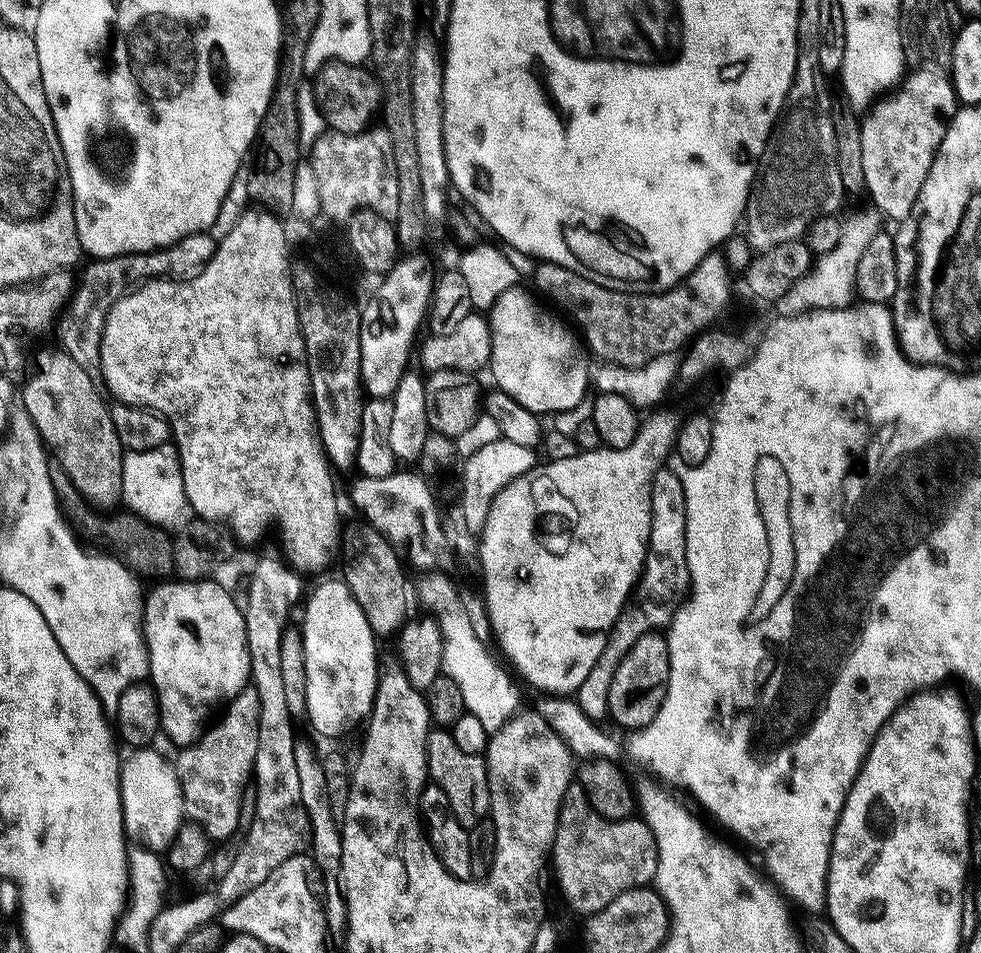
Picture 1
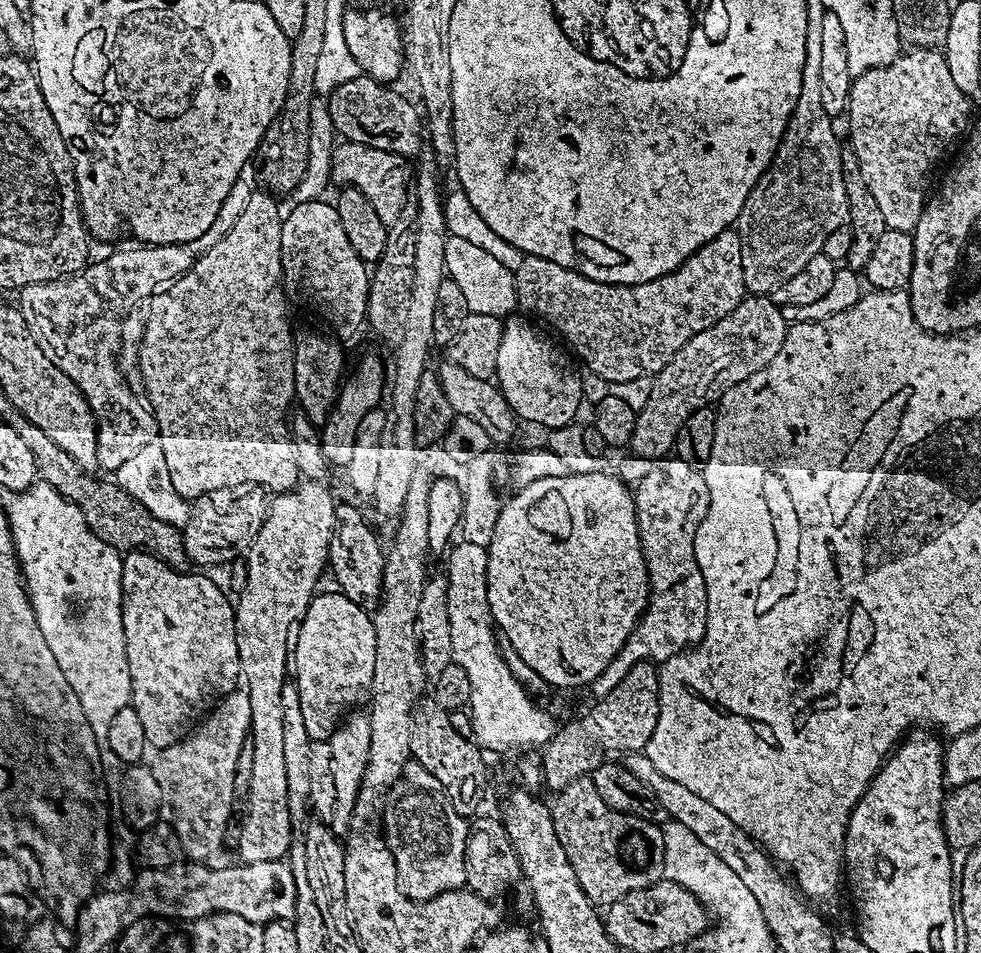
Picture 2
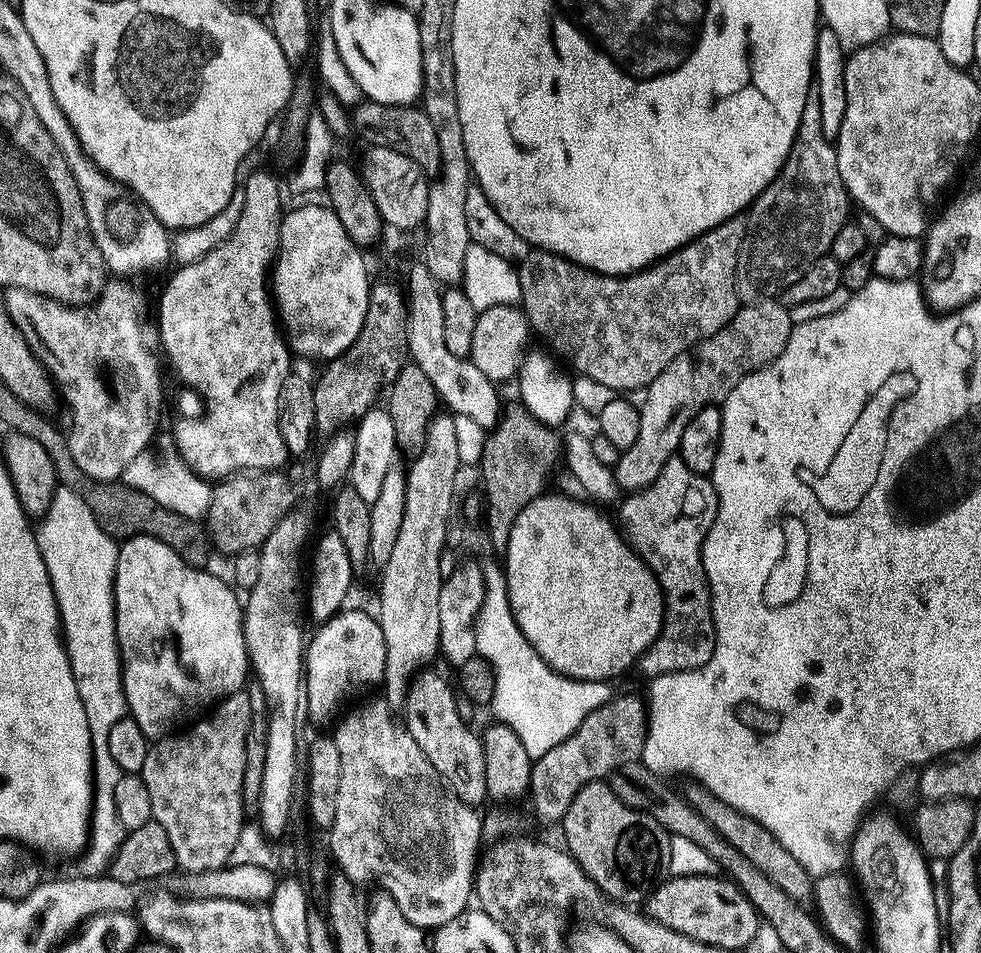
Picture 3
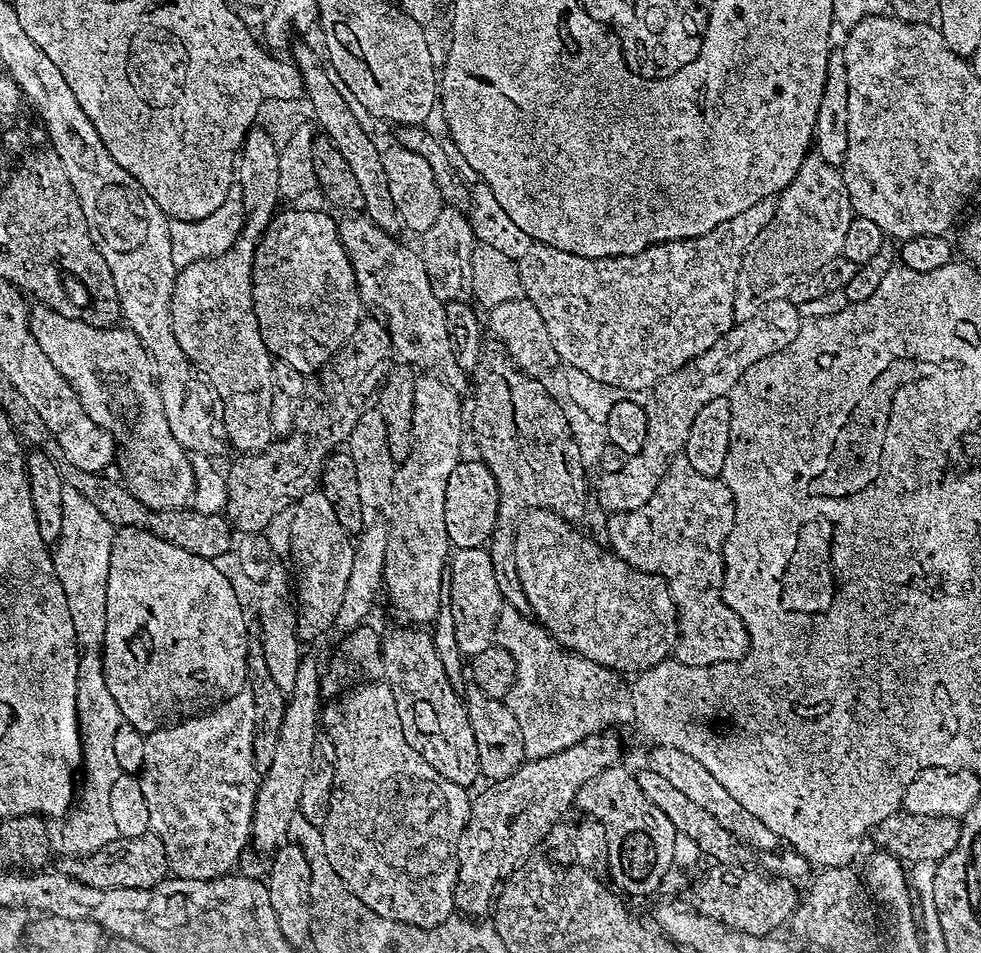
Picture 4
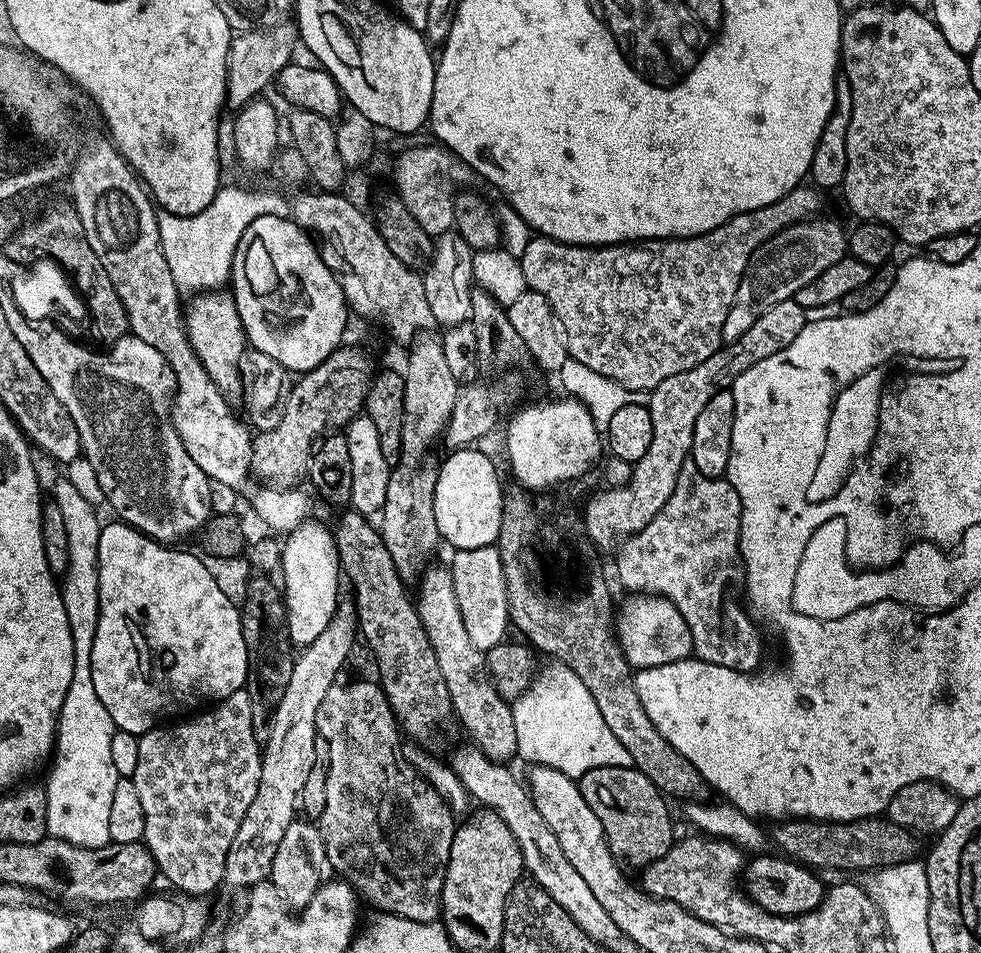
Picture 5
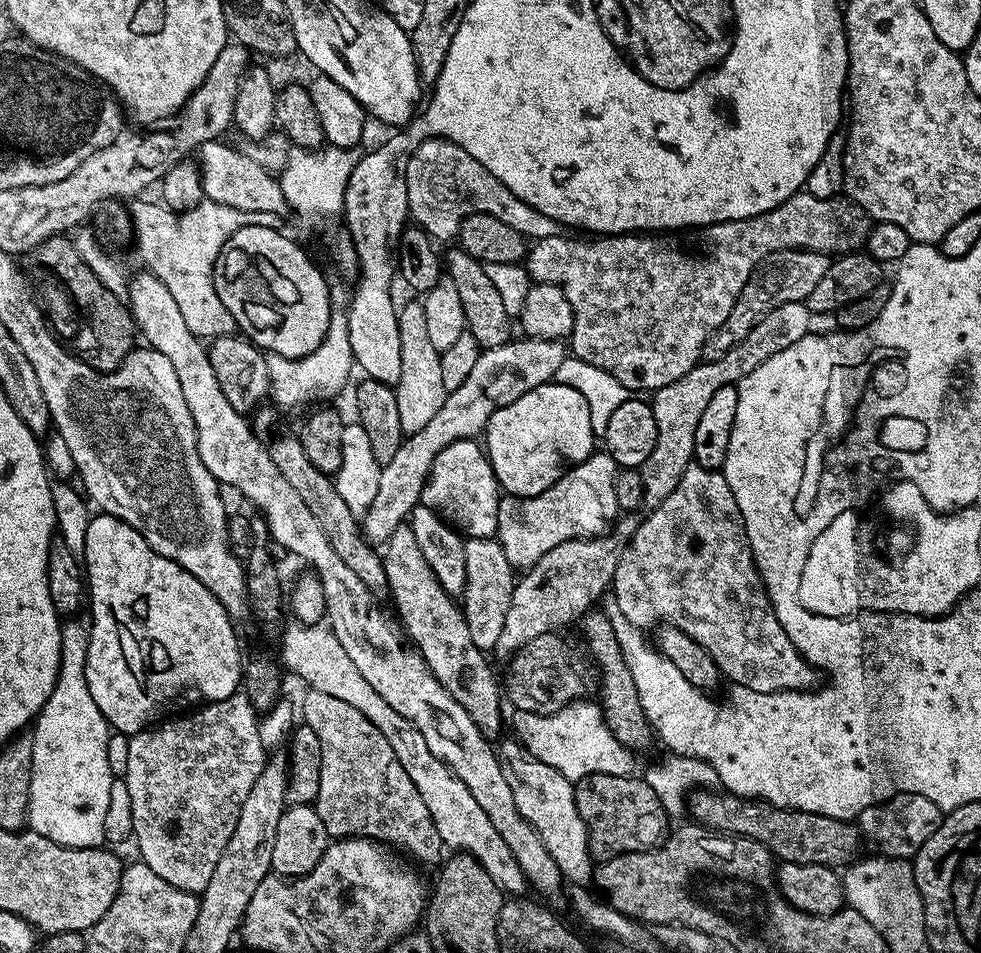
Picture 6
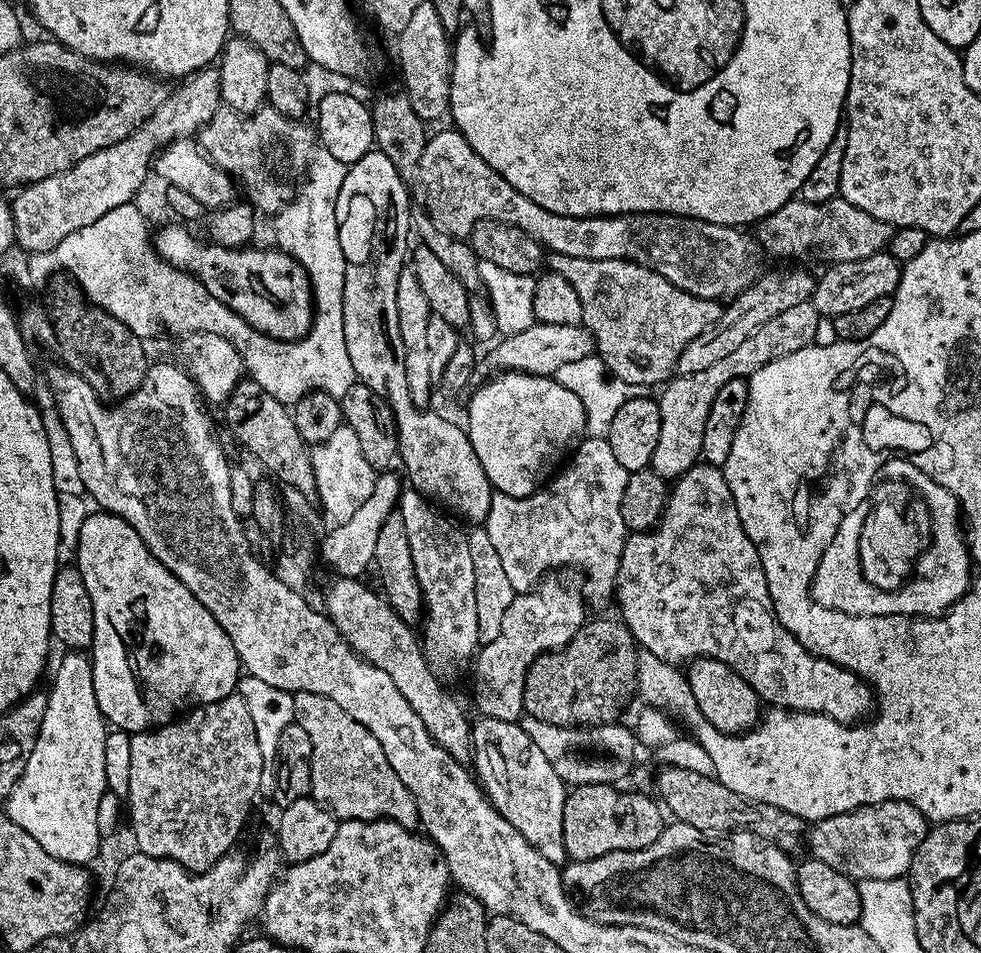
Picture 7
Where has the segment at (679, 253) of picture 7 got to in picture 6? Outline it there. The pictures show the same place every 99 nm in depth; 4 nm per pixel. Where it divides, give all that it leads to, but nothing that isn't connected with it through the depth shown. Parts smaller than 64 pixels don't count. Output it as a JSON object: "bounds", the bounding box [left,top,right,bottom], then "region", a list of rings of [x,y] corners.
{"bounds":[404,138,562,241],"region":[[[443,138],[423,140],[418,150],[412,152],[404,171],[404,193],[408,196],[408,210],[411,219],[423,228],[433,241],[459,237],[460,227],[467,216],[483,214],[506,222],[518,230],[529,241],[561,235],[562,225],[556,220],[546,218],[534,206],[522,202],[506,186],[500,184],[478,158],[470,158],[462,146],[452,144]]]}

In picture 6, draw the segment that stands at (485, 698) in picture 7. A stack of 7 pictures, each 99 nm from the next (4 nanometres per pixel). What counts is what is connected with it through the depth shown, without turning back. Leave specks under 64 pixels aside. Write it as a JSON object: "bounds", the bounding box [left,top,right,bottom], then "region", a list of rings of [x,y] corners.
{"bounds":[495,514,637,654],"region":[[[624,514],[615,521],[610,534],[593,536],[591,540],[567,540],[550,550],[538,562],[523,573],[512,585],[510,610],[506,610],[506,626],[498,634],[495,651],[511,654],[526,642],[547,632],[564,630],[567,624],[581,619],[593,611],[596,599],[612,587],[612,579],[618,570],[620,555],[624,553],[636,532],[637,517]]]}

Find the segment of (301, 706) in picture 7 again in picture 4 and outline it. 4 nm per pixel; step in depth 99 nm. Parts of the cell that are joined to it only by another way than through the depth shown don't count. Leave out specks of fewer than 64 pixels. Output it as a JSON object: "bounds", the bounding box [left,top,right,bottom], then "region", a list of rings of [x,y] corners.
{"bounds":[322,682,469,929],"region":[[[364,682],[335,698],[329,699],[322,708],[322,728],[332,740],[336,755],[336,760],[333,762],[333,788],[332,797],[329,800],[329,813],[326,814],[326,820],[322,827],[325,854],[330,866],[334,868],[338,878],[342,880],[352,894],[357,895],[359,901],[364,902],[366,907],[379,916],[394,919],[400,923],[418,927],[418,929],[432,929],[432,927],[442,924],[455,911],[456,841],[459,840],[464,824],[468,821],[469,793],[465,789],[459,788],[454,782],[442,778],[442,774],[438,774],[438,770],[434,770],[434,766],[427,764],[413,750],[410,742],[406,742],[406,738],[402,734],[402,726],[398,722],[398,712],[394,706],[394,694],[386,683]]]}

